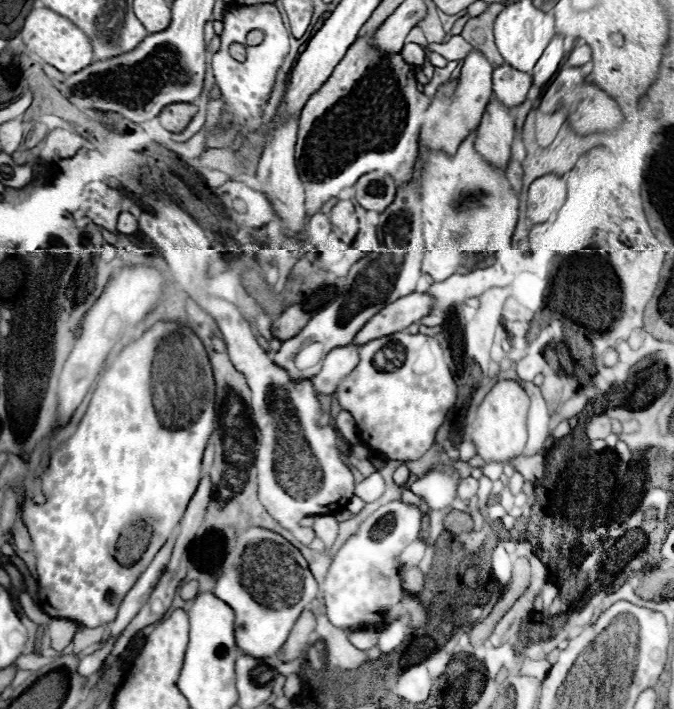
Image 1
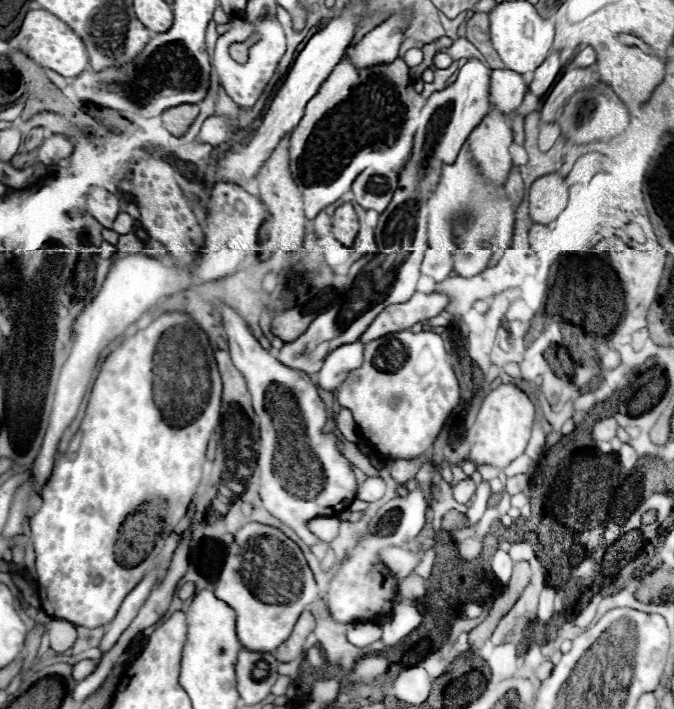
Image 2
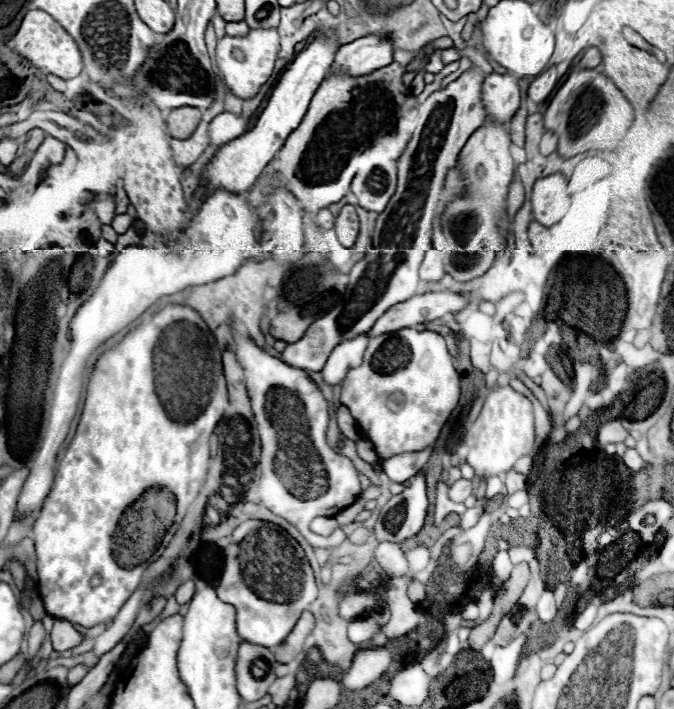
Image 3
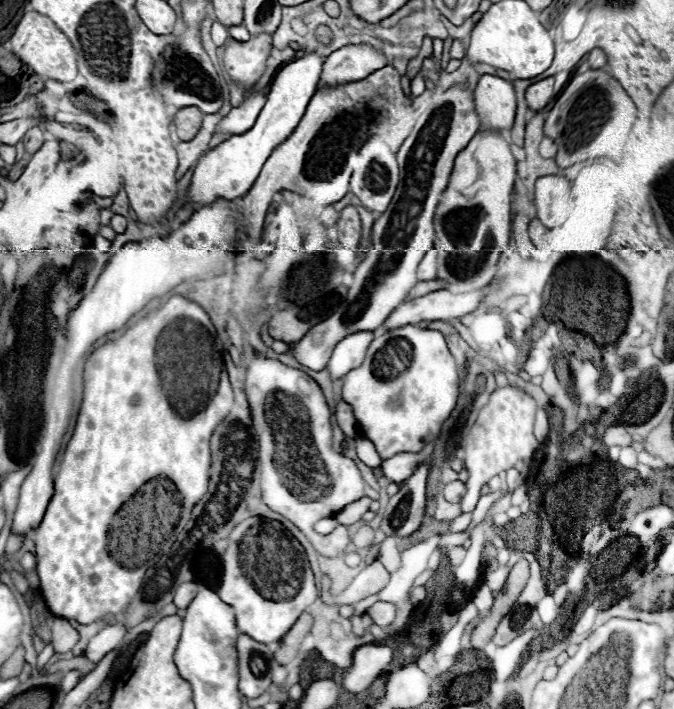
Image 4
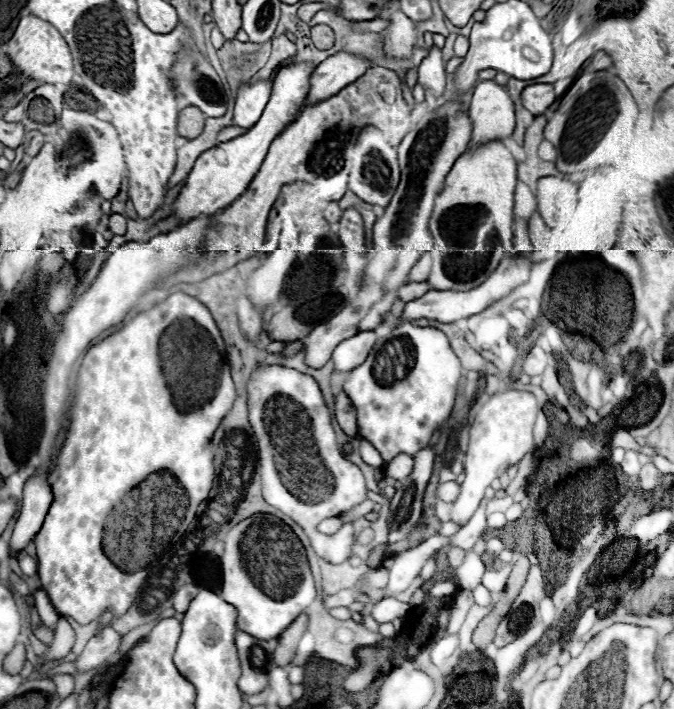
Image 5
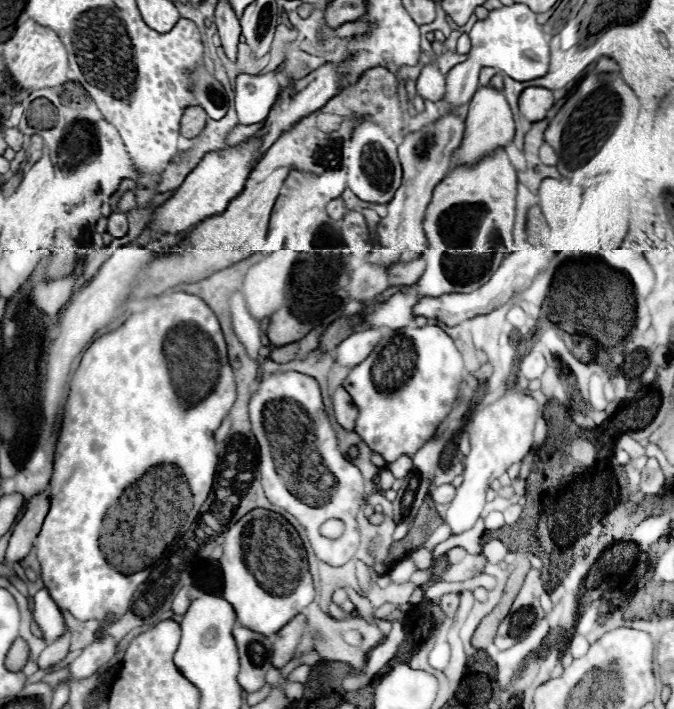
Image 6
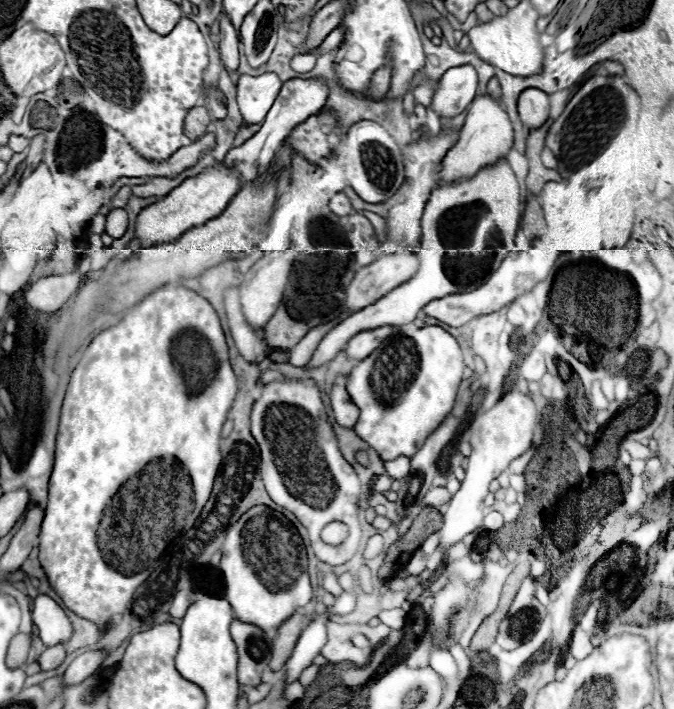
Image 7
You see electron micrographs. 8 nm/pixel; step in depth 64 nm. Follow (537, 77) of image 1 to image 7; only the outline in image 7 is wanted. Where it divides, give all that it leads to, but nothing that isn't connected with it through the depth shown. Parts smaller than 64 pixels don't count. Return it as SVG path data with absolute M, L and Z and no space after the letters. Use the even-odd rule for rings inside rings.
M526 88L518 98L518 114L528 128L542 126L548 118L550 96L538 88Z

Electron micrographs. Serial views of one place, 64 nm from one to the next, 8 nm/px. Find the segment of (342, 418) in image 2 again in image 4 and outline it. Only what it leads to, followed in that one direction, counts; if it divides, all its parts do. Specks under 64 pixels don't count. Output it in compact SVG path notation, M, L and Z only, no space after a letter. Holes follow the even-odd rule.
M340 400L338 406L336 406L336 420L338 420L338 426L342 428L342 432L348 436L348 438L358 438L358 426L356 426L356 418L352 414L352 408Z

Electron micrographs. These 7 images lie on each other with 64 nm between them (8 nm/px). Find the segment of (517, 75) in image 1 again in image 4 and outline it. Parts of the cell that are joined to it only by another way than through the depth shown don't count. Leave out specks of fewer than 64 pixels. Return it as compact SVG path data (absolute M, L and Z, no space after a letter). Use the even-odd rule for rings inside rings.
M484 74L476 86L480 130L510 130L516 114L516 92L510 80Z

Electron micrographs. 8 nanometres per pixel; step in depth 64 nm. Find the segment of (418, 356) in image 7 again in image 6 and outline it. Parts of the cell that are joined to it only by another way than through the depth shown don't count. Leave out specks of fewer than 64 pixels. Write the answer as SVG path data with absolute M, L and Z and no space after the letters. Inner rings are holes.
M404 326L394 330L344 380L344 388L358 408L356 434L386 462L416 454L450 414L462 372L462 356L442 328Z

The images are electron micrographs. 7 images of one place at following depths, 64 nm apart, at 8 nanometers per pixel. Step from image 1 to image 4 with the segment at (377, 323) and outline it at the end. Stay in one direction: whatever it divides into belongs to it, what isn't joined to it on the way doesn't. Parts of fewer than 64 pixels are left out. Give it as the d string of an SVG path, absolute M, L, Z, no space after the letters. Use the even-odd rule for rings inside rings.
M436 290L420 298L412 298L386 318L384 326L388 330L406 326L406 324L418 324L422 320L450 320L450 318L462 318L464 314L472 312L480 300L484 298L484 290L474 290L466 294L452 294L448 290Z

